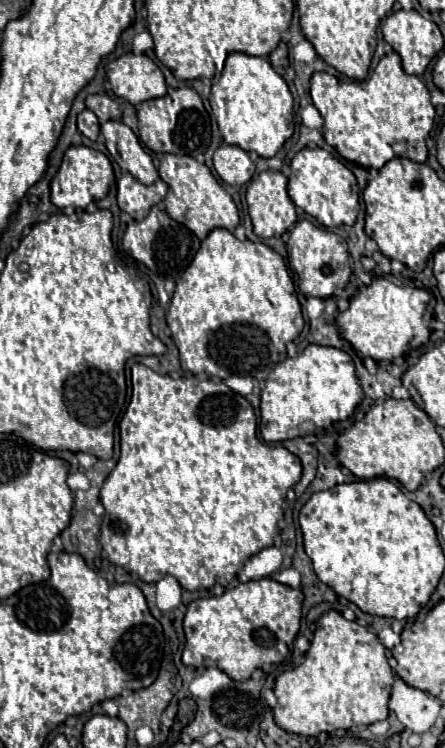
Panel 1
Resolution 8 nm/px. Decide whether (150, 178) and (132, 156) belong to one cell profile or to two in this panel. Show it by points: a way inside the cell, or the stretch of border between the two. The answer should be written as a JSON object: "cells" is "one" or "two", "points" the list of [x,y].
{"cells":"one","points":[[151,172],[140,157]]}

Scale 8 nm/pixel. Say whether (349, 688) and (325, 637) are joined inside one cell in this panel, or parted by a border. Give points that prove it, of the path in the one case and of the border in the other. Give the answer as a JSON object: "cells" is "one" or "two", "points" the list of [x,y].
{"cells":"one","points":[[348,688],[332,678],[320,643]]}

